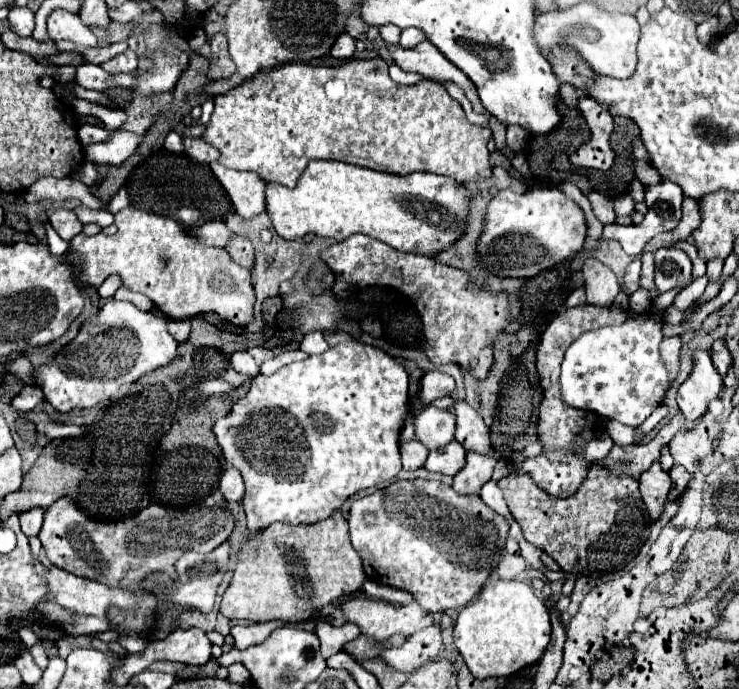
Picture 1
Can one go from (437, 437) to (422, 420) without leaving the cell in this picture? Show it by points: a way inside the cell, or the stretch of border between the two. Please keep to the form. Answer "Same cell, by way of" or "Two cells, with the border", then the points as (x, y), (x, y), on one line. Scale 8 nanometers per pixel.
Same cell, by way of (432, 426)

